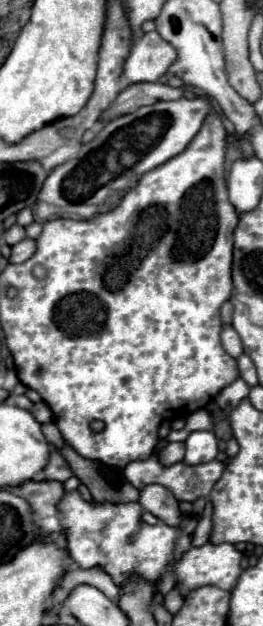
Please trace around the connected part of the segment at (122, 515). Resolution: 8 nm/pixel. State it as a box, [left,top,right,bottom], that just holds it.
[60,492,180,586]

